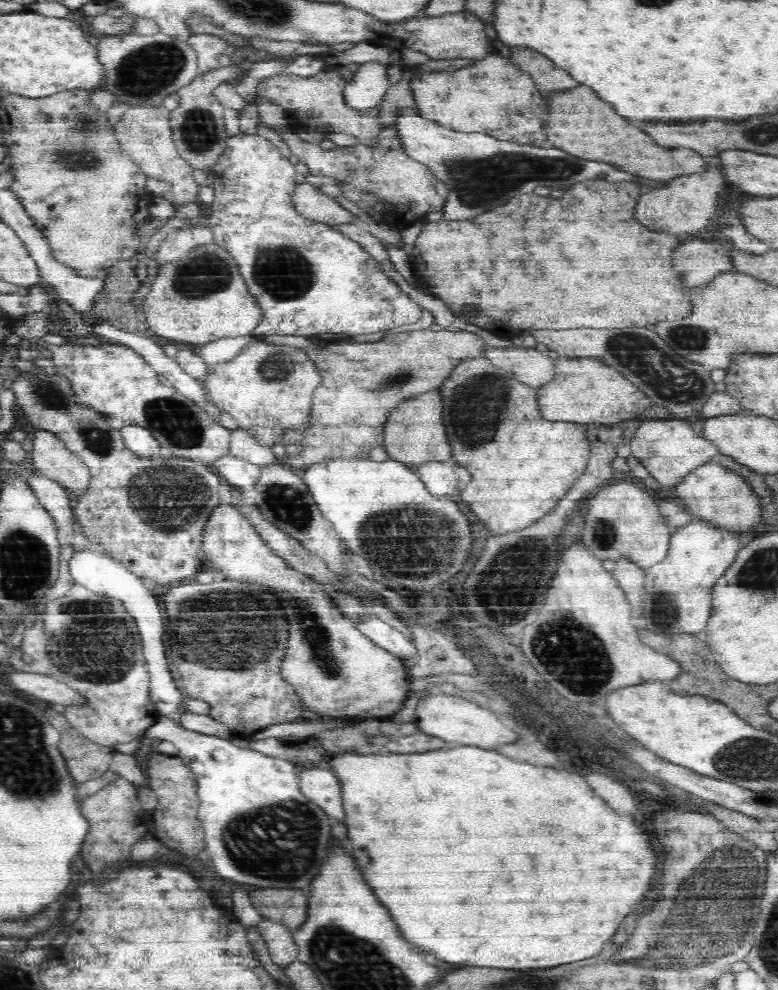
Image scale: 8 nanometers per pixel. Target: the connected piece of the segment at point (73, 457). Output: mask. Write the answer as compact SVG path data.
M40 430L33 434L33 450L30 452L32 463L36 470L40 470L42 475L50 480L58 482L68 490L71 498L87 496L91 492L92 472L88 464L76 453L68 450L68 447L55 434L50 431Z

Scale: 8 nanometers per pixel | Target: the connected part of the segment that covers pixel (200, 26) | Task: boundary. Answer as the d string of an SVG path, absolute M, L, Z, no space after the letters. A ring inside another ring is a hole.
M190 10L182 21L184 21L184 25L188 27L188 32L192 35L212 35L233 46L248 44L250 38L252 38L252 36L234 34L226 30L219 22L215 22L210 14L204 14L203 10Z

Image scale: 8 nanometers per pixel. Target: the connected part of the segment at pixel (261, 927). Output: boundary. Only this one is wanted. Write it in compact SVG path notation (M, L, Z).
M264 919L256 925L257 932L266 943L274 963L282 969L297 958L297 945L293 938L293 931L283 923Z

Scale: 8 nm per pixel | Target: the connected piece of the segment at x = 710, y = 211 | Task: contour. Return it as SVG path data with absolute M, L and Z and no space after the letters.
M718 156L706 157L702 170L667 179L663 187L646 190L640 197L640 204L636 205L637 214L644 226L654 230L695 234L715 217L718 194L725 186L725 173Z

